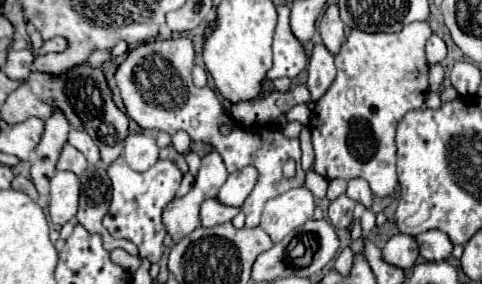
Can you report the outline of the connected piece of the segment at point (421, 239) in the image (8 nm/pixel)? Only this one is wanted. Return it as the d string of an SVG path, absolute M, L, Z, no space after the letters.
M439 229L419 233L415 241L419 245L419 255L425 261L445 261L453 251L453 243Z

